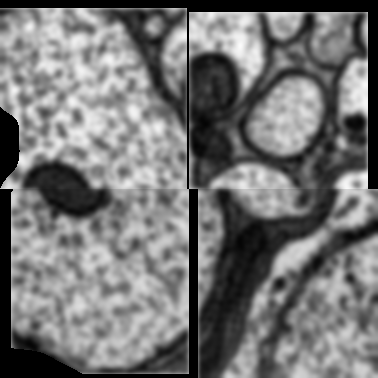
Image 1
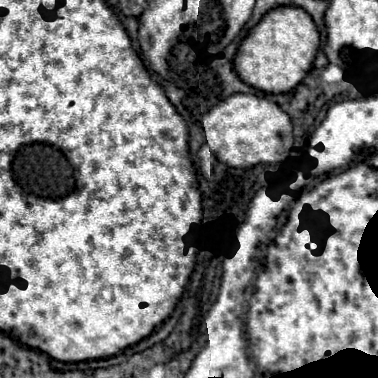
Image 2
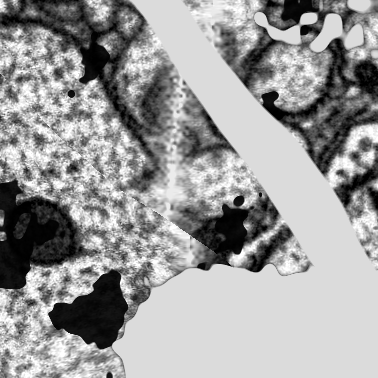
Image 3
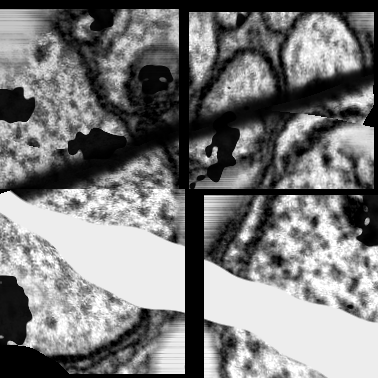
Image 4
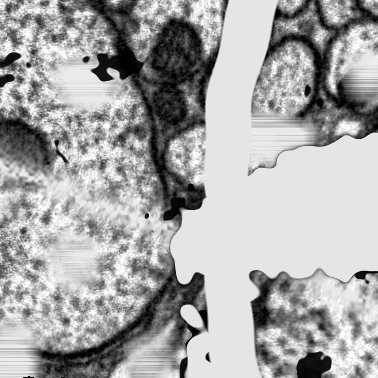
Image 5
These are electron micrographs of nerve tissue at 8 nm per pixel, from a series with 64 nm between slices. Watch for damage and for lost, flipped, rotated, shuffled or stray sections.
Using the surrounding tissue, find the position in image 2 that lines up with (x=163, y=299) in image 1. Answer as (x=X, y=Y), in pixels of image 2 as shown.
(x=142, y=285)

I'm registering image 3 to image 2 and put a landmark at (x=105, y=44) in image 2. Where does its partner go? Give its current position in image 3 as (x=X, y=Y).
(x=82, y=89)

